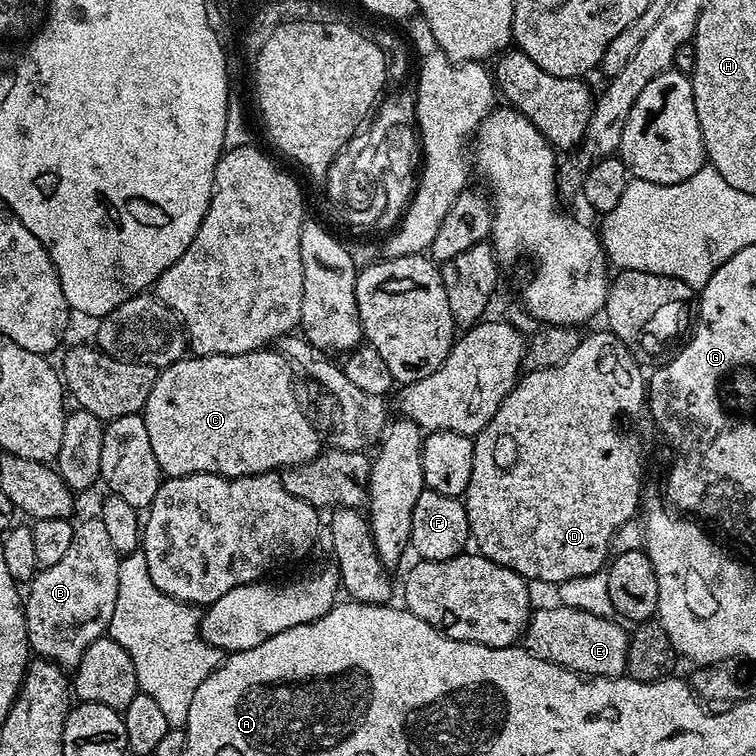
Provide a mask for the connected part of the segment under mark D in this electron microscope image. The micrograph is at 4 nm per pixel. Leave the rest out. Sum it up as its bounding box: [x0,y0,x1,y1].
[462,330,646,586]

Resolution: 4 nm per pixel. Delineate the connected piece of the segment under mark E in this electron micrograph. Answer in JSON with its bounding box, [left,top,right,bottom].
[522,607,630,678]

